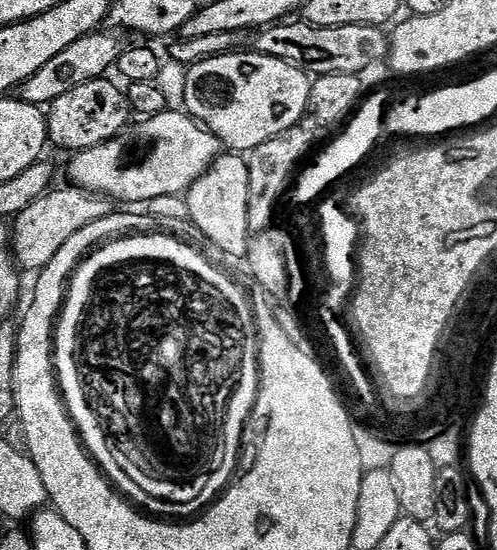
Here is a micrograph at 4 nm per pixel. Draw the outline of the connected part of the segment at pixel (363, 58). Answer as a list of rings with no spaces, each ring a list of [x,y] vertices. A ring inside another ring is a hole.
[[[287,20],[282,24],[265,26],[254,35],[254,53],[273,56],[277,60],[285,60],[285,64],[293,64],[307,71],[308,75],[320,74],[352,74],[361,72],[361,68],[369,68],[369,64],[382,62],[389,54],[389,38],[378,26],[365,24],[345,24],[345,28],[317,28],[302,20]]]

